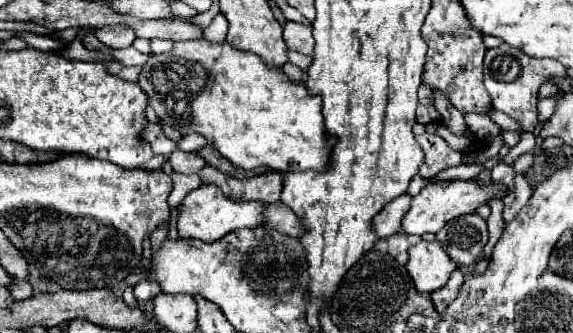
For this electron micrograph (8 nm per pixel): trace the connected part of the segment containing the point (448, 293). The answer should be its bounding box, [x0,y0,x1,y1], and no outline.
[432,269,464,315]

